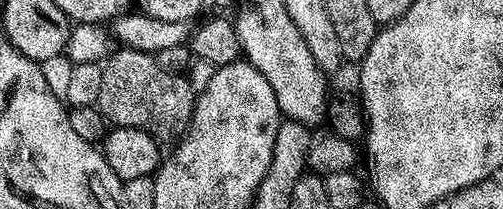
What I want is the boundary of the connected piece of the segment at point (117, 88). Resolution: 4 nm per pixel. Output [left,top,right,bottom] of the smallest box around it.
[96,47,196,141]

